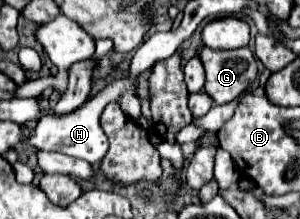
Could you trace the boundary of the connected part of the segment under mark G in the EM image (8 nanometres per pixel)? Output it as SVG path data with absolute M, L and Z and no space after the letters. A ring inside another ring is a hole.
M204 48L200 60L206 68L204 92L216 104L228 104L238 98L258 76L258 64L252 50L212 50Z

